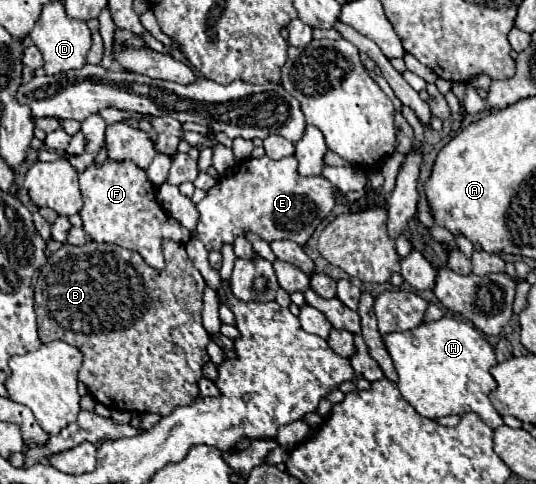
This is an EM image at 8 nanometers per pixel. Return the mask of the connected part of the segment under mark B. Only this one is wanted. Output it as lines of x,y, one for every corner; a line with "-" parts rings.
163,240
164,270
150,268
138,252
104,242
86,242
84,246
64,244
40,268
34,288
34,306
38,316
38,336
42,344
62,340
76,346
84,360
78,370
78,380
86,384
88,394
110,410
124,412
156,412
172,414
176,406
192,404
198,396
202,366
208,362
206,346
210,334
202,326
202,292
204,278
190,264
182,244

